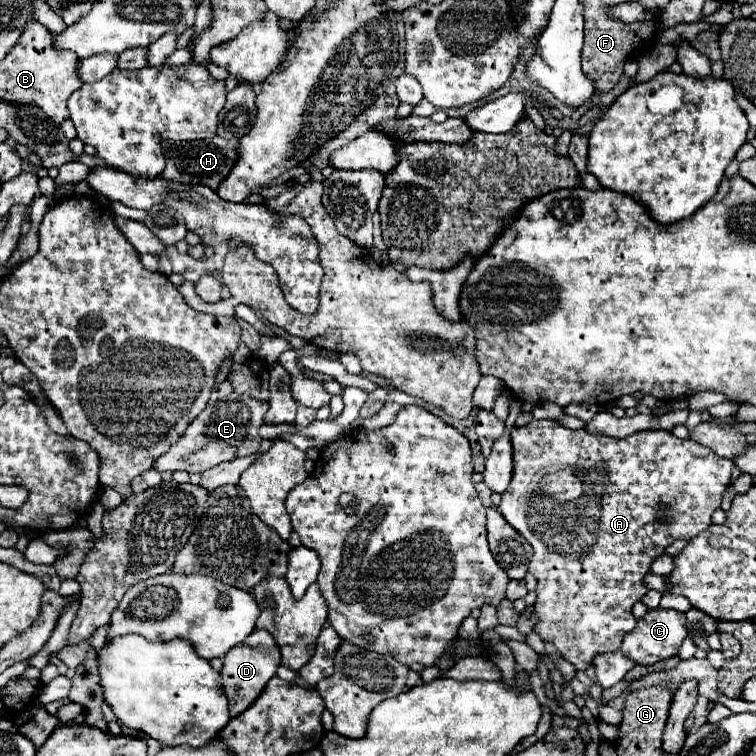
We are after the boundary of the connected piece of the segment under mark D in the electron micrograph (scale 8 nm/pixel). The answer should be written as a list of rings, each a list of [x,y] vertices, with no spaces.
[[[254,630],[248,638],[246,644],[234,646],[226,656],[224,656],[224,668],[222,668],[222,686],[230,702],[230,716],[238,716],[244,712],[254,698],[262,692],[266,682],[276,674],[276,668],[280,666],[280,648],[276,640],[270,636],[266,630]]]

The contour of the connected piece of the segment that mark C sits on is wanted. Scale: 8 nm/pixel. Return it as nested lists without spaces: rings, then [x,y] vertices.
[[[656,608],[656,610],[648,610],[642,618],[638,618],[636,628],[624,636],[620,652],[624,652],[624,656],[628,656],[638,664],[656,664],[660,660],[676,656],[686,636],[688,636],[688,628],[686,628],[686,616],[682,612]]]

